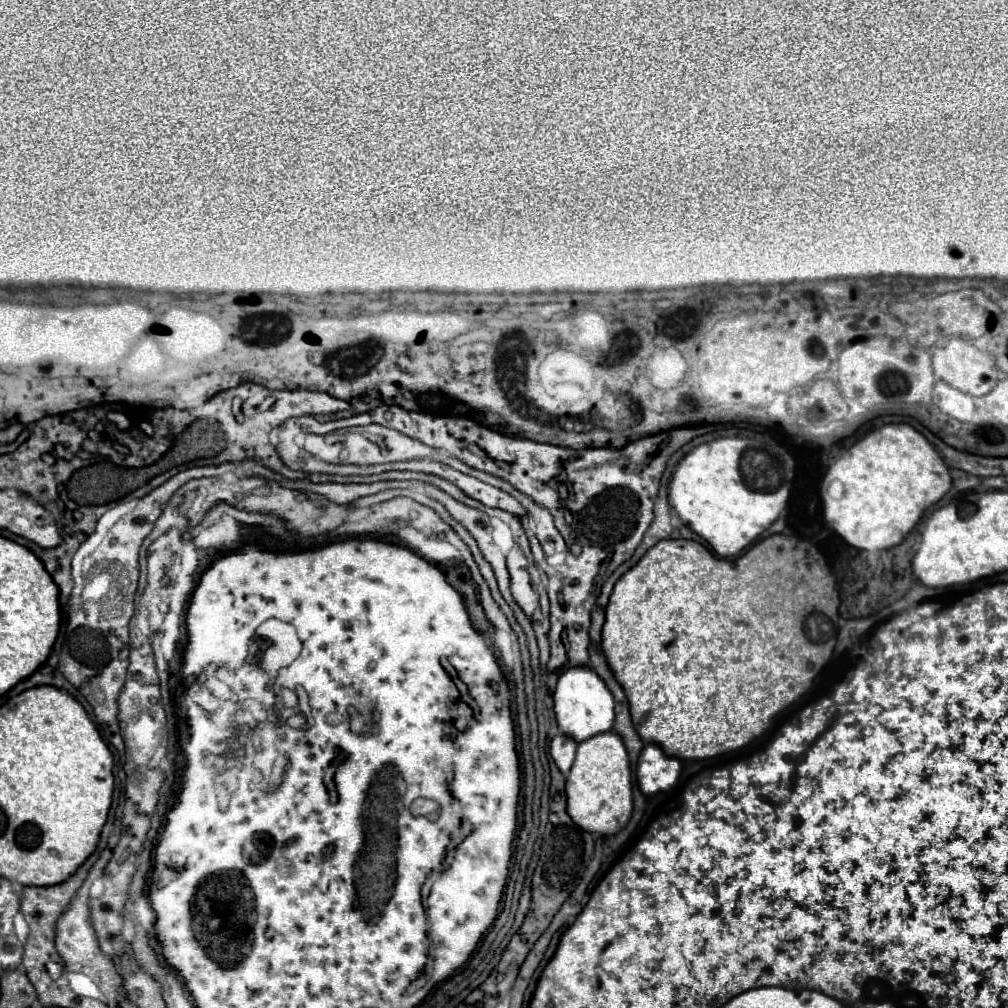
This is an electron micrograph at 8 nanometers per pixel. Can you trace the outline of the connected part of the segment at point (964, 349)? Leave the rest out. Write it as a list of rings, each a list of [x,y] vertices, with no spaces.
[[[950,338],[944,346],[938,346],[932,356],[932,366],[934,366],[936,378],[944,380],[946,384],[950,384],[970,396],[984,396],[998,382],[998,370],[996,370],[994,356],[978,350],[974,344],[970,344],[968,340],[962,340],[962,338]]]

